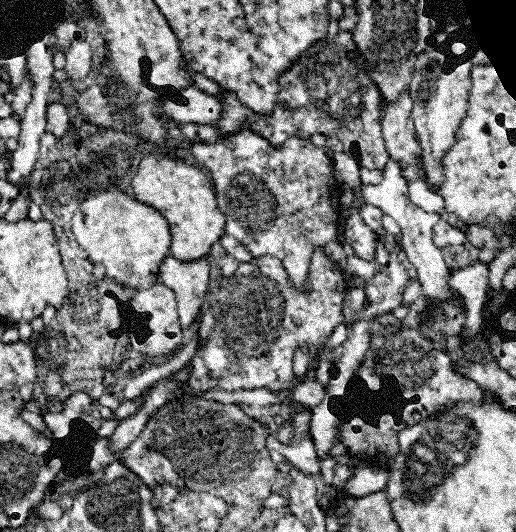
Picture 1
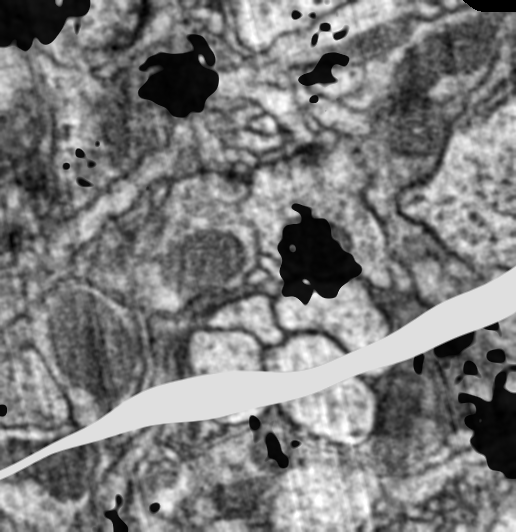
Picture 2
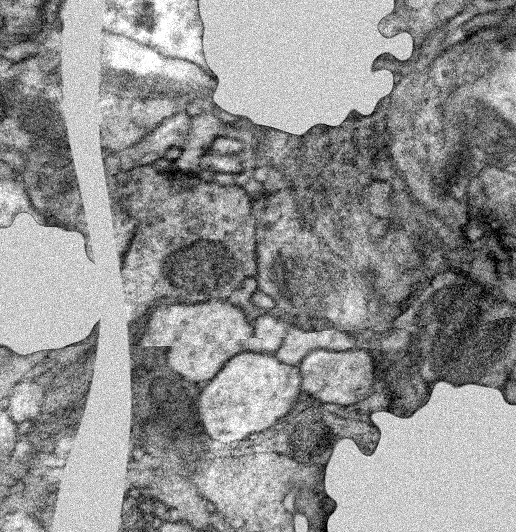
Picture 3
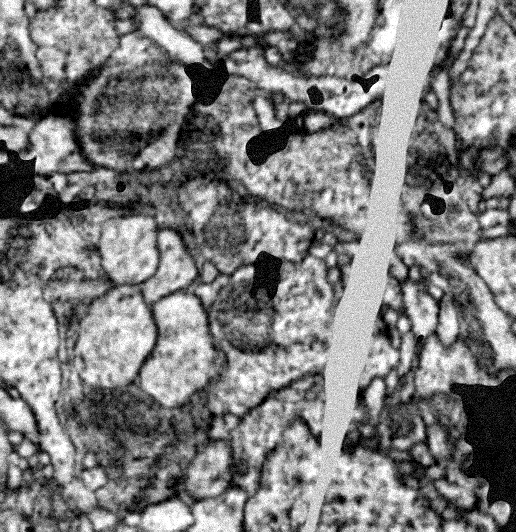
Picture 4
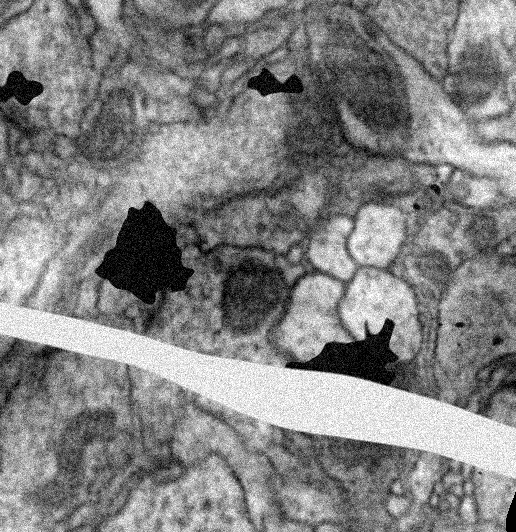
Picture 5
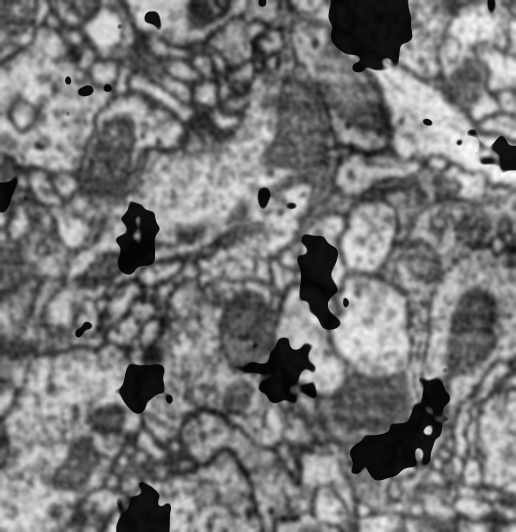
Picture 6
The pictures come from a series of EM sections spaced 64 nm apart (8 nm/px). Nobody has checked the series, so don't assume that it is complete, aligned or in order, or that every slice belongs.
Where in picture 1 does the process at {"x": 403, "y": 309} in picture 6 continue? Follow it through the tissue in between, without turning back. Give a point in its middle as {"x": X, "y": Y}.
{"x": 129, "y": 238}

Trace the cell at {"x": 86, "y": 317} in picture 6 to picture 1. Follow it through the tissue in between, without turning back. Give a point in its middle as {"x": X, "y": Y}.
{"x": 403, "y": 148}

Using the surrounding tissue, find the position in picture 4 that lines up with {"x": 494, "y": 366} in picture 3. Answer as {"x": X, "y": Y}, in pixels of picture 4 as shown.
{"x": 90, "y": 95}

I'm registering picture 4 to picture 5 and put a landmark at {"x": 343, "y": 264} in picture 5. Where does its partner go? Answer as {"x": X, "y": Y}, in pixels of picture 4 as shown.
{"x": 157, "y": 283}

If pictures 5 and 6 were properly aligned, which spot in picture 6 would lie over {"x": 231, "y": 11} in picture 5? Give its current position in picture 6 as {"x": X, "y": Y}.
{"x": 230, "y": 43}

